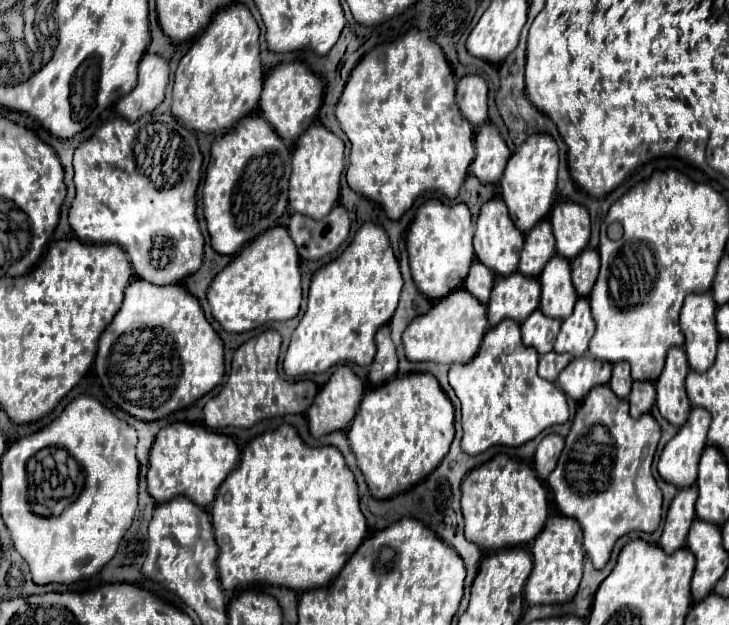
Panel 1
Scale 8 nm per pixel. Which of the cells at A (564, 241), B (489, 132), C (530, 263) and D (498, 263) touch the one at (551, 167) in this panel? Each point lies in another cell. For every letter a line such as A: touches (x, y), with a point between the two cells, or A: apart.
A: touches (552, 207)
B: touches (504, 168)
C: touches (536, 223)
D: touches (509, 215)

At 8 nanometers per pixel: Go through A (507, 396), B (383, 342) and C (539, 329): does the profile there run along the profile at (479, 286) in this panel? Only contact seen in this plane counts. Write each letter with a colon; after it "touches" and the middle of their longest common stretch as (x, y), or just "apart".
A: apart
B: apart
C: apart

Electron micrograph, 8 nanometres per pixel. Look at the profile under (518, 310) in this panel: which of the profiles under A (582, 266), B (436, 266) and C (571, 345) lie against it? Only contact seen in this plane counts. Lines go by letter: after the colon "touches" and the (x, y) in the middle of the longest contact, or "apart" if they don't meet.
A: apart
B: apart
C: apart

